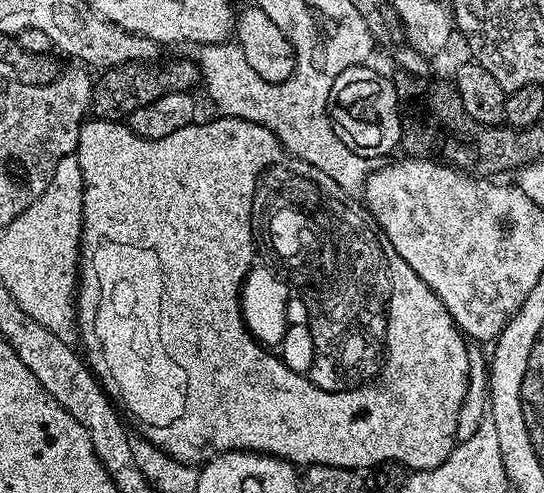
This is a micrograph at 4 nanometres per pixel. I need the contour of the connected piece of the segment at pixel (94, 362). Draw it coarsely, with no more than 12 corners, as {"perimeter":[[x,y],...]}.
{"perimeter":[[92,117],[78,339],[183,463],[427,471],[470,347],[410,277],[354,383],[236,319],[254,121]]}

